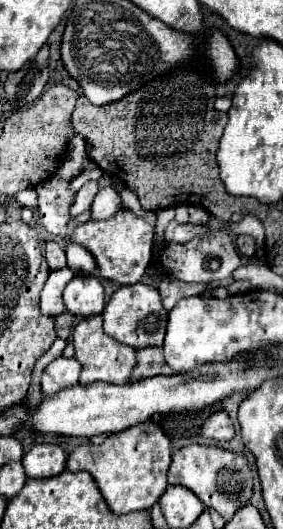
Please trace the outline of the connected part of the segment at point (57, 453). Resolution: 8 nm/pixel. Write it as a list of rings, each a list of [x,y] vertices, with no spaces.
[[[34,445],[24,457],[22,465],[28,479],[54,477],[66,469],[66,455],[58,445]]]

